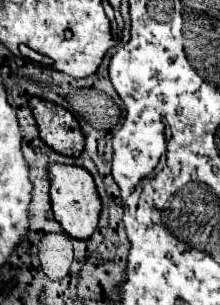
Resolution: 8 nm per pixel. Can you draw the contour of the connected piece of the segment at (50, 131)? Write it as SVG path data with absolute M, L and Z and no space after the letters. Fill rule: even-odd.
M41 97L29 99L29 109L37 121L41 139L63 155L79 157L85 145L85 137L79 129L77 119L63 107L49 103Z

